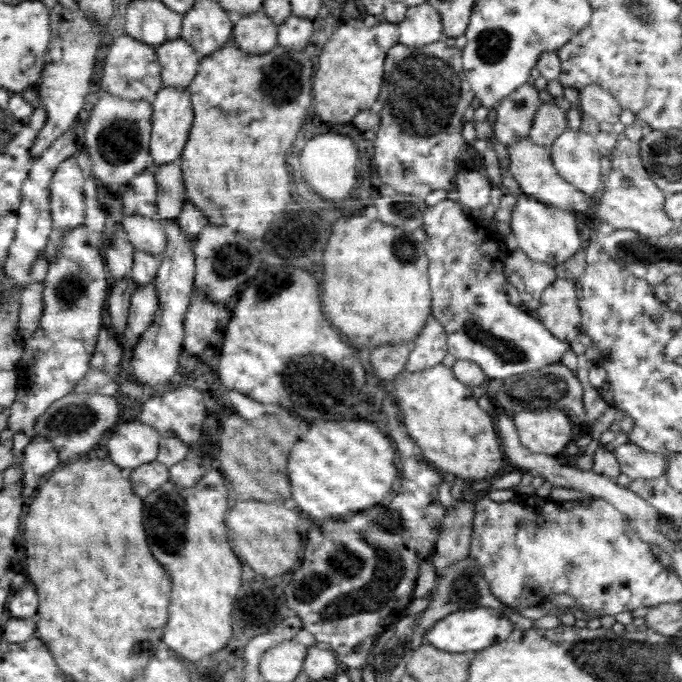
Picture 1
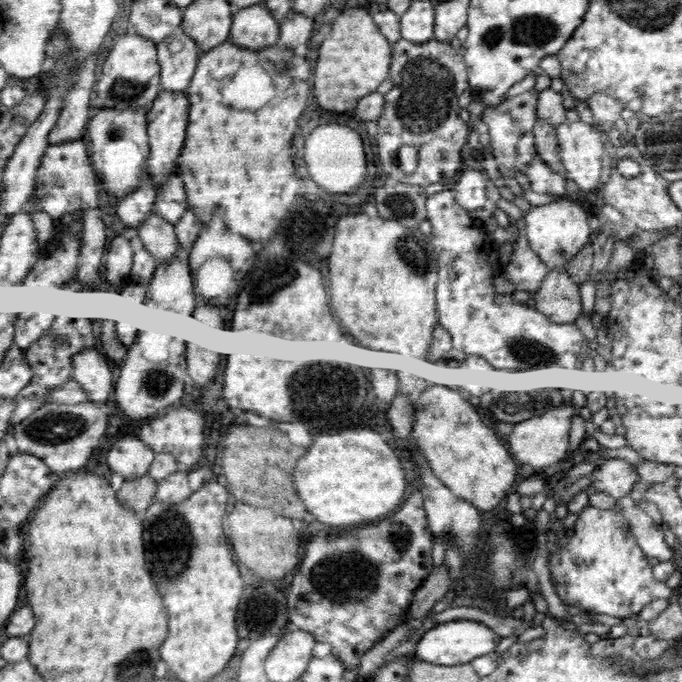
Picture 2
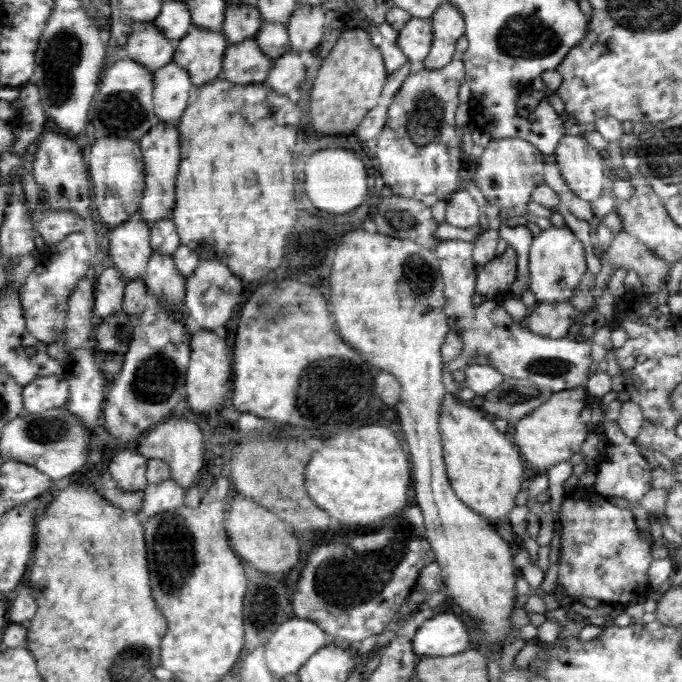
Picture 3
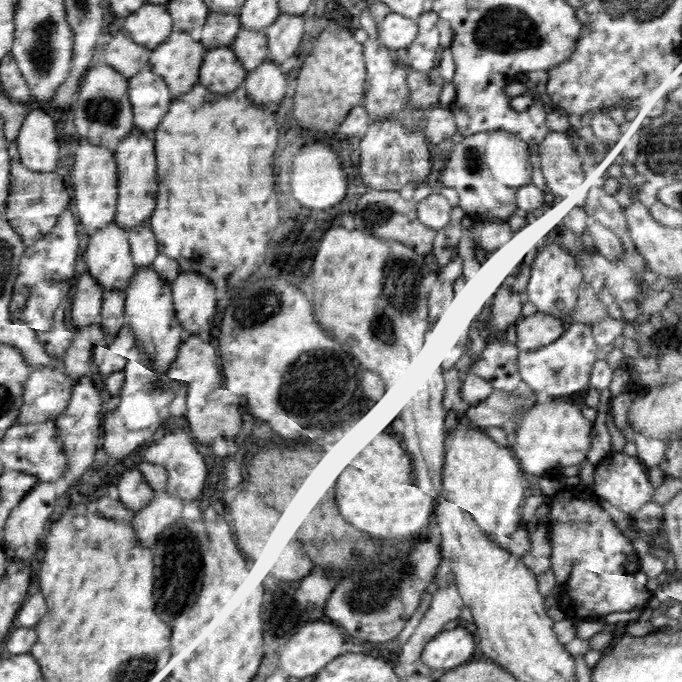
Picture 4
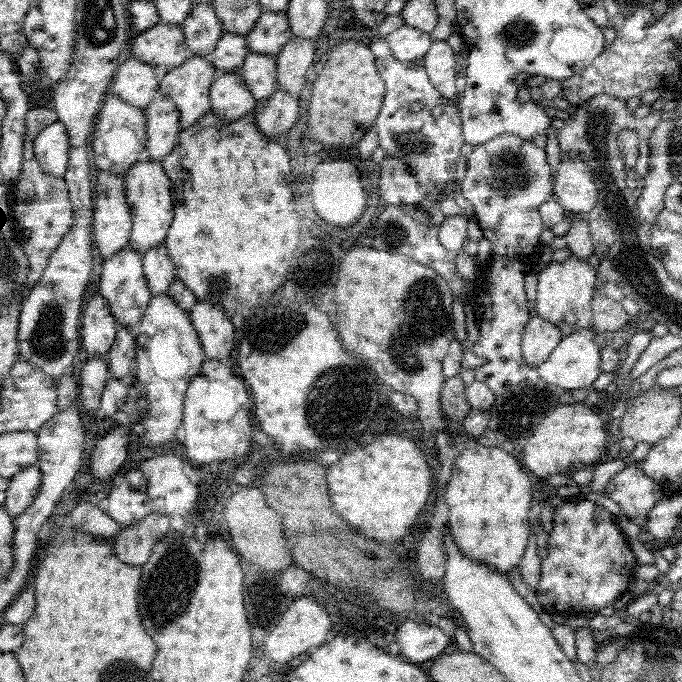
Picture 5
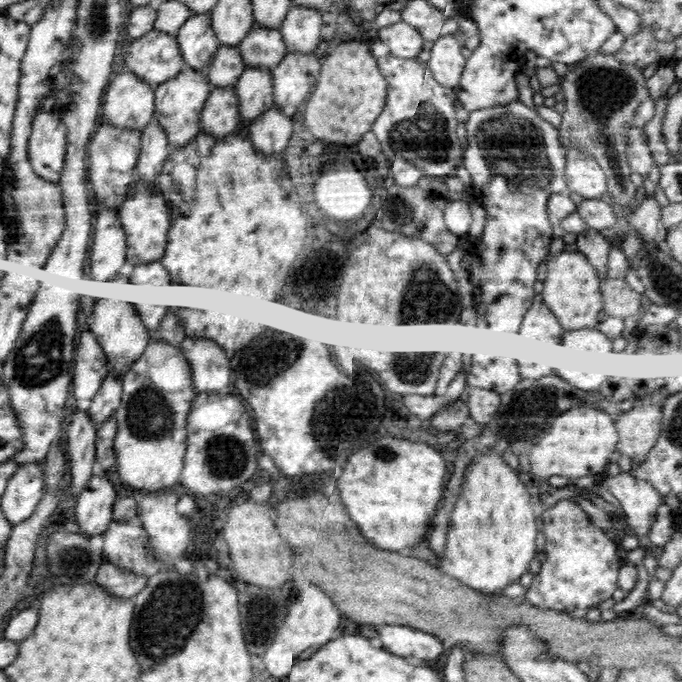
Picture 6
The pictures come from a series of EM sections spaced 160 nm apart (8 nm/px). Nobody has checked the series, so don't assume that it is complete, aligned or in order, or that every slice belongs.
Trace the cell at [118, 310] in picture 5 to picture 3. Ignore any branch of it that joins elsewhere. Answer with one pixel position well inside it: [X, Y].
[131, 247]

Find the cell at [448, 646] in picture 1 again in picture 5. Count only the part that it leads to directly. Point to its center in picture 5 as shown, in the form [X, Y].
[419, 642]

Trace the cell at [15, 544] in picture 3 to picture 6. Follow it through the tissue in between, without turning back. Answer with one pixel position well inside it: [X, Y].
[26, 489]

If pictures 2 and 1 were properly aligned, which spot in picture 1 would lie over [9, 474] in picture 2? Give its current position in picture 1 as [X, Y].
[10, 470]

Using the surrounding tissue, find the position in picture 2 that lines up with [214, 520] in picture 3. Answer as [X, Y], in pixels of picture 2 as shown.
[213, 524]

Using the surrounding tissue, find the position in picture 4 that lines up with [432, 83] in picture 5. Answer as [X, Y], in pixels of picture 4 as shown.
[415, 75]

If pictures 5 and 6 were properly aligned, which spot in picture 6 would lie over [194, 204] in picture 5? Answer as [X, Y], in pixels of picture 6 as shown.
[193, 203]

